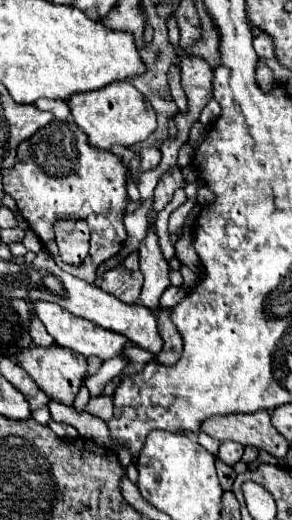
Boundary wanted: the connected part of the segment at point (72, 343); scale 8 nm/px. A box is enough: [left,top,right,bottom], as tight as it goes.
[34,302,128,360]

